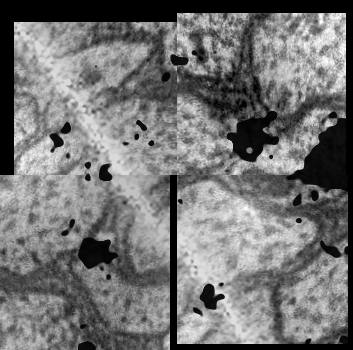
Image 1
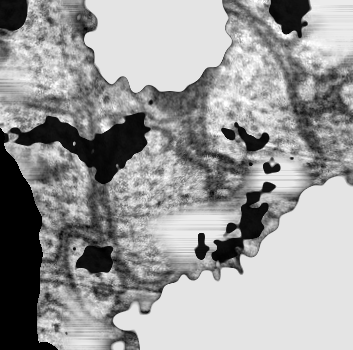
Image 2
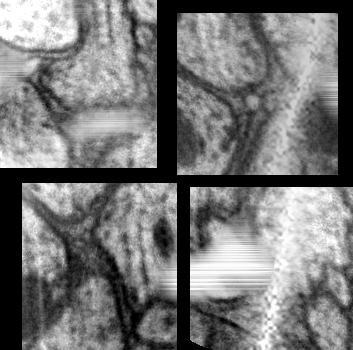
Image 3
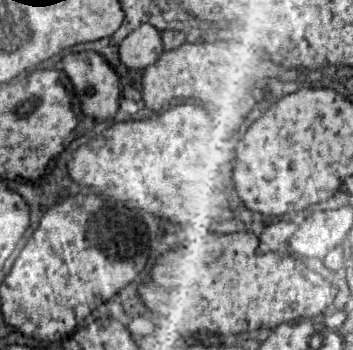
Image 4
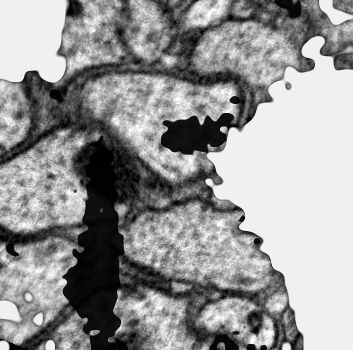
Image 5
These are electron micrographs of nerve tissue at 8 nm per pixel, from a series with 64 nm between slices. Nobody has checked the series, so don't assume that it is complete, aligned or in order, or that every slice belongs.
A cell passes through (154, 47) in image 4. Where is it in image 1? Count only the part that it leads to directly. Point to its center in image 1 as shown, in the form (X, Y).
(182, 334)

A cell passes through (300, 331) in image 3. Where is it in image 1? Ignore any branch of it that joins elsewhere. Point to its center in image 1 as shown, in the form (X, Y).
(56, 115)

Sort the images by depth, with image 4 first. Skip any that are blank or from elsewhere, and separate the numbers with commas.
4, 3, 5, 2, 1

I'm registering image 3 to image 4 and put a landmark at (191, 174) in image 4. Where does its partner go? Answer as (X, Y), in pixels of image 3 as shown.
(14, 21)

